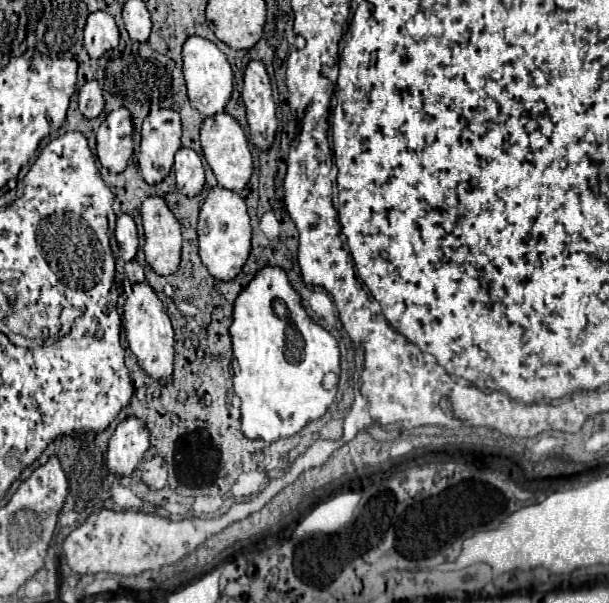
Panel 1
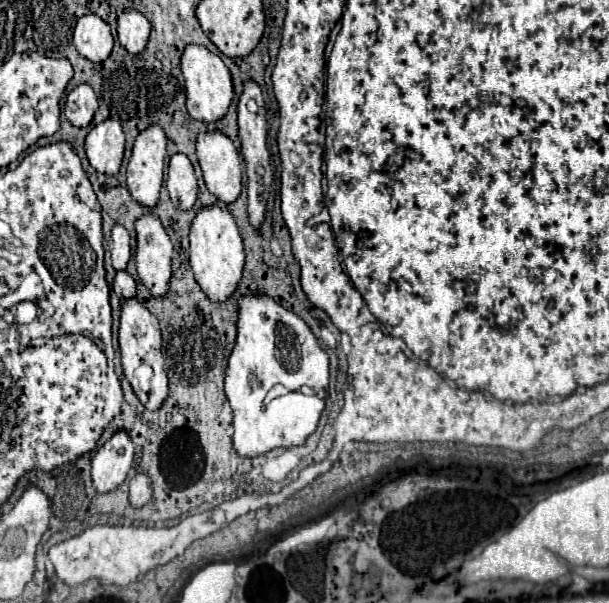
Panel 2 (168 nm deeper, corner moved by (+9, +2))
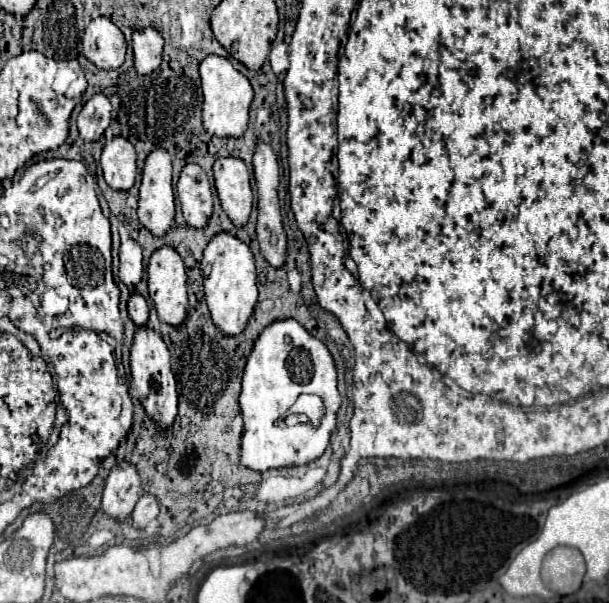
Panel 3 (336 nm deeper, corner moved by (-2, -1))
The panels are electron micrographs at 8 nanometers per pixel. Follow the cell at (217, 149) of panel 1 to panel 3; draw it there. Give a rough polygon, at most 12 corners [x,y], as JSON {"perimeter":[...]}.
{"perimeter":[[219,158],[213,172],[221,208],[243,228],[253,206],[247,166]]}

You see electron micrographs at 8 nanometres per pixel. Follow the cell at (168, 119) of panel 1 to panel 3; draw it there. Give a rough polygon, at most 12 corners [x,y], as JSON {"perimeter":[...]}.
{"perimeter":[[153,150],[139,188],[139,222],[163,236],[175,224],[171,154]]}

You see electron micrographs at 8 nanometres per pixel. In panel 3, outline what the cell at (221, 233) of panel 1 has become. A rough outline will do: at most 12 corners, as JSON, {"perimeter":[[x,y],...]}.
{"perimeter":[[217,234],[203,252],[207,308],[239,336],[257,304],[249,246]]}

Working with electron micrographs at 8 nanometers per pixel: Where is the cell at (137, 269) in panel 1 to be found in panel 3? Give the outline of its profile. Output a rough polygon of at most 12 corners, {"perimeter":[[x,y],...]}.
{"perimeter":[[133,292],[127,308],[135,326],[149,318],[147,300]]}

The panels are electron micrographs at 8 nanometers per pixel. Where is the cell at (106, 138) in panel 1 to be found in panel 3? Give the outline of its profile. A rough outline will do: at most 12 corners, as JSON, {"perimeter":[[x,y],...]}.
{"perimeter":[[113,138],[101,154],[105,182],[127,192],[137,178],[133,146]]}

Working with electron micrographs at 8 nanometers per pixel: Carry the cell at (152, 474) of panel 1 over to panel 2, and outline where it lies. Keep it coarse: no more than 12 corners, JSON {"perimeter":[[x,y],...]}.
{"perimeter":[[146,473],[130,481],[130,503],[142,507],[152,499],[152,481]]}

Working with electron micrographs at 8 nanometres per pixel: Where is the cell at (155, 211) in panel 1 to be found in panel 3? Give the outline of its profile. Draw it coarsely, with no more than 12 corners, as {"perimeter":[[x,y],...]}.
{"perimeter":[[171,246],[149,260],[149,296],[161,322],[187,322],[187,274]]}

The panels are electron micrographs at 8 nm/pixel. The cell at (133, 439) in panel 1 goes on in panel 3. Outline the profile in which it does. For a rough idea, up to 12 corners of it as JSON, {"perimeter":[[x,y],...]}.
{"perimeter":[[135,466],[113,468],[101,508],[123,522],[131,516],[141,482]]}

